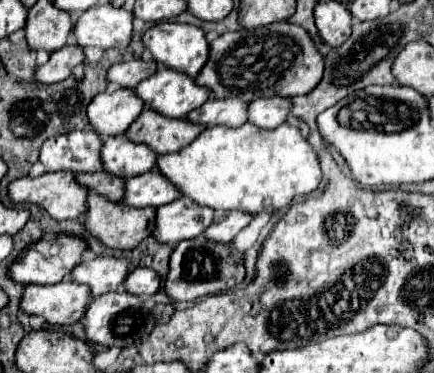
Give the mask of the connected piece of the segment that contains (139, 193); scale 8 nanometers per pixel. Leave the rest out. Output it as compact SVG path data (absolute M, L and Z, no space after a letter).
M148 171L146 175L130 177L124 181L124 197L122 205L144 209L144 207L160 207L174 199L178 199L178 191L158 175L158 171Z

